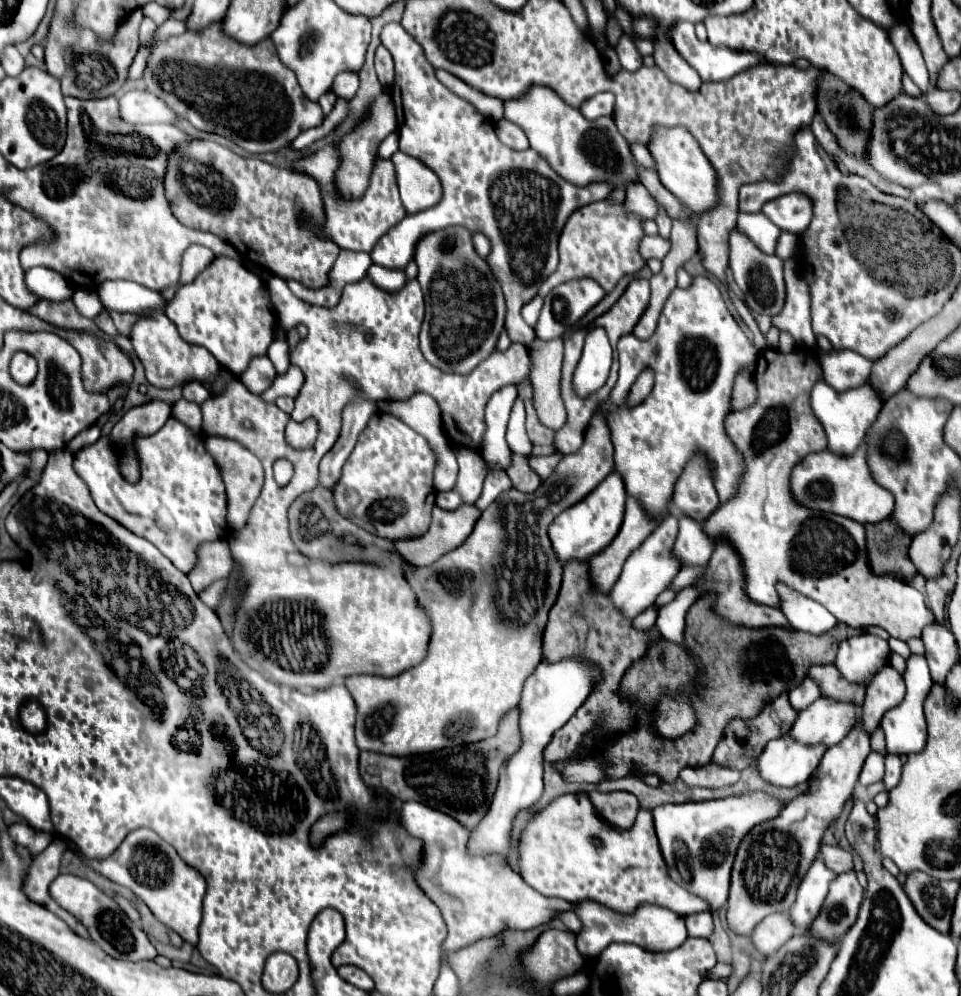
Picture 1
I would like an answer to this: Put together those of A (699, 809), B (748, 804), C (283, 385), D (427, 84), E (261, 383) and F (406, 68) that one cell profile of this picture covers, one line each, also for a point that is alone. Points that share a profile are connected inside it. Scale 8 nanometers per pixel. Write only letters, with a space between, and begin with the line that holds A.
A B
C
D F
E

